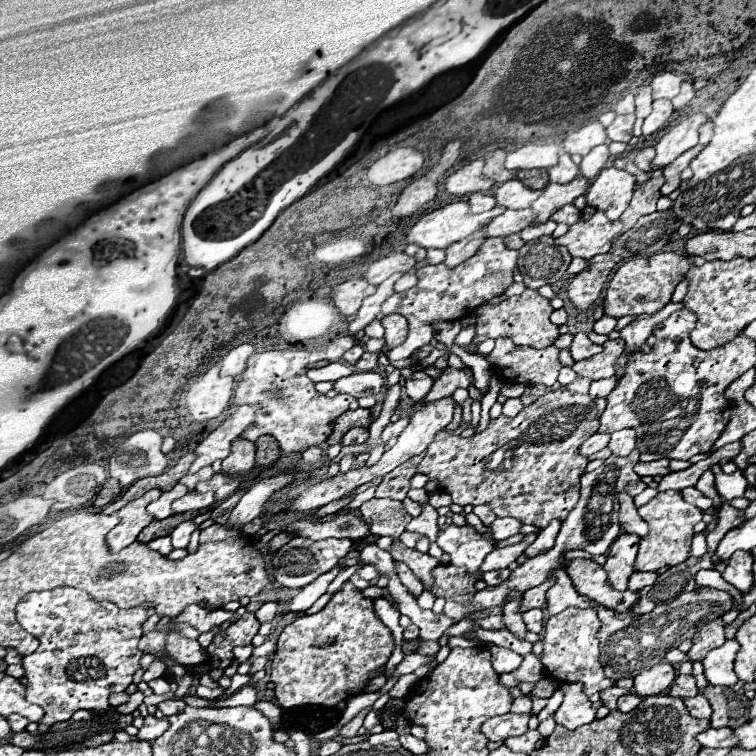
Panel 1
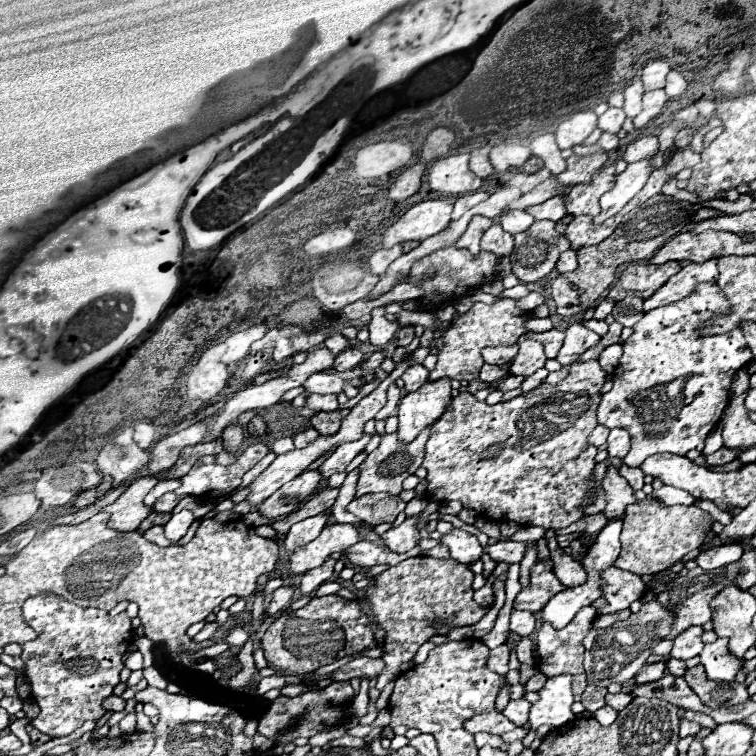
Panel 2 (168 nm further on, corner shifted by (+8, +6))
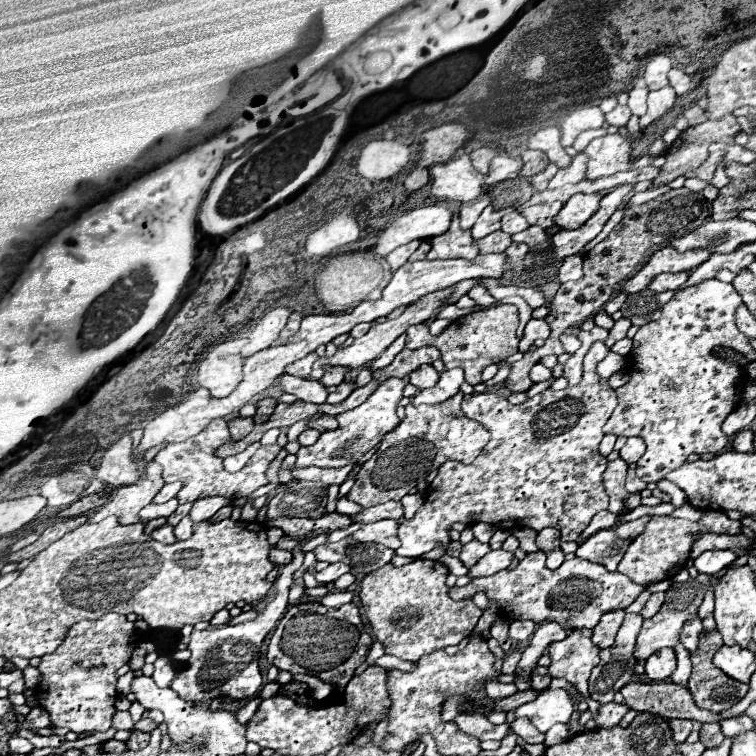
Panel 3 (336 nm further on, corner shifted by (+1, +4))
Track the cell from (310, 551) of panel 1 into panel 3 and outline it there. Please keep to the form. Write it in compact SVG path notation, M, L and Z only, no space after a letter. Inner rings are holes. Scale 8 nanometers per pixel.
M378 520L372 524L360 526L356 532L350 534L350 538L358 540L358 542L376 542L376 544L382 544L386 548L396 550L400 546L400 540L396 534L398 534L396 520Z

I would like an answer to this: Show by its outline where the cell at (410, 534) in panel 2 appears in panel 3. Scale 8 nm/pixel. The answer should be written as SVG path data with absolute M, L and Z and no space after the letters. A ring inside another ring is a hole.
M604 342L592 344L584 358L584 376L576 386L568 386L564 390L548 388L518 406L510 404L504 396L496 392L482 392L464 398L462 412L490 432L490 442L482 448L472 464L446 460L438 468L436 478L426 490L426 500L422 508L412 520L400 522L398 538L402 544L396 554L418 558L436 546L448 546L450 538L444 538L444 532L450 530L452 522L488 522L496 528L516 528L522 526L522 520L526 520L526 526L534 528L536 532L552 526L560 530L560 538L564 542L578 540L580 532L590 524L590 520L600 510L608 508L608 494L602 482L602 472L606 470L608 460L598 452L598 444L604 438L602 426L614 412L618 400L614 390L608 384L600 384L602 378L596 374L598 362L606 358L608 352L610 350Z

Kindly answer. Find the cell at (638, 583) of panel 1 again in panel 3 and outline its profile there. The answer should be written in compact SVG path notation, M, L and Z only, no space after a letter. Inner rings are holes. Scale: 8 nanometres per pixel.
M538 550L528 554L516 568L500 570L486 578L474 578L464 588L450 588L450 594L460 600L474 596L478 590L484 590L490 600L496 600L508 620L524 618L540 624L546 620L564 622L564 618L572 618L572 628L594 628L606 612L628 608L646 588L628 580L620 572L608 572L602 564L580 558L566 560L560 568L548 570L546 554Z

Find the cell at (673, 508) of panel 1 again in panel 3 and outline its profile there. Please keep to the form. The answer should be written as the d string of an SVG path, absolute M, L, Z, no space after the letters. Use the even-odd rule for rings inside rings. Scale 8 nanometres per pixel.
M706 510L702 518L696 522L672 518L672 516L652 516L644 532L628 546L622 562L618 564L618 572L626 574L628 578L632 578L634 582L642 586L672 578L678 574L678 570L686 566L690 548L698 536L702 534L740 534L740 526L742 524L738 520L730 520L720 510Z

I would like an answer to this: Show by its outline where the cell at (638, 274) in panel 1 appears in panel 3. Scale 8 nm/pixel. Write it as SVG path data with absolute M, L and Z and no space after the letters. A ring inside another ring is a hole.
M676 272L676 274L658 274L648 284L648 290L652 292L666 292L666 290L678 290L688 278L688 272Z

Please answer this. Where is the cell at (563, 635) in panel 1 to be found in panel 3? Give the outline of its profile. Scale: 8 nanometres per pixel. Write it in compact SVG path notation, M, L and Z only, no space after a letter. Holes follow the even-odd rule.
M574 630L566 640L552 642L548 654L552 658L550 674L566 678L578 688L582 698L588 698L588 678L592 668L598 664L598 646L592 642L592 630Z

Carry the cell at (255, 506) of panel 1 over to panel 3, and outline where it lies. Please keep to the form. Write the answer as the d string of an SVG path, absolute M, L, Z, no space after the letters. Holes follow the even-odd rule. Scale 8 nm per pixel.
M388 378L386 382L382 382L376 392L362 402L358 408L348 410L344 414L338 414L336 420L340 420L340 426L336 430L328 430L324 432L316 444L312 446L302 446L296 456L296 468L306 468L306 466L320 466L320 468L340 468L346 464L356 464L364 458L364 454L368 450L372 450L386 432L394 430L396 424L400 424L398 416L396 416L396 406L402 398L402 390L408 384L408 378Z

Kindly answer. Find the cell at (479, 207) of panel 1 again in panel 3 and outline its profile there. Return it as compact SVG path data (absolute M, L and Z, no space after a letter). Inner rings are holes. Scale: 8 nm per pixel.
M476 200L476 202L470 202L470 204L464 204L460 208L460 224L464 228L470 228L476 218L482 214L482 210L488 206L488 200Z

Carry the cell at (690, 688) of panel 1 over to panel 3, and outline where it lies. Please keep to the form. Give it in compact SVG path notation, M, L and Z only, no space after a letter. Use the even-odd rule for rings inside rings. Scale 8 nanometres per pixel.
M630 682L622 690L626 704L638 712L656 712L664 718L688 718L698 722L720 722L718 712L698 708L692 692L676 682Z

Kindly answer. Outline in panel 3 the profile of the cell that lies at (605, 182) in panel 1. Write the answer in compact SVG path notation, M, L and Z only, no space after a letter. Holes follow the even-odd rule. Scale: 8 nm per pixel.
M602 192L594 194L574 194L560 214L556 214L556 224L560 228L580 228L588 218L598 212L598 202L604 198Z

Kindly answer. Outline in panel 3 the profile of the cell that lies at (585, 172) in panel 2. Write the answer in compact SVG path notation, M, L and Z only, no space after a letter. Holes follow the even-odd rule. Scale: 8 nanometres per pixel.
M606 134L604 138L592 140L584 154L588 156L586 178L598 180L602 176L612 176L622 170L630 170L630 138L620 134Z

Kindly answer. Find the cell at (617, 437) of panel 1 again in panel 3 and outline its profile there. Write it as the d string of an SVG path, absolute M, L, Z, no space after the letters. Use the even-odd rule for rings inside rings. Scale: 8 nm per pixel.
M632 436L626 440L624 448L620 450L620 458L626 462L626 464L634 464L638 462L638 458L644 454L644 440L638 438L638 436Z

